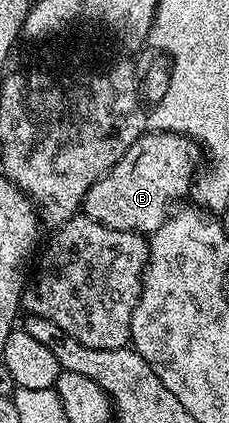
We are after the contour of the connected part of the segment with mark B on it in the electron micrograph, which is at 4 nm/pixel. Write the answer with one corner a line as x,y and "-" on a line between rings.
144,132
142,137
125,151
125,155
101,179
89,187
81,209
110,229
122,233
150,235
167,221
171,201
188,196
187,148
193,145
192,138
181,133

